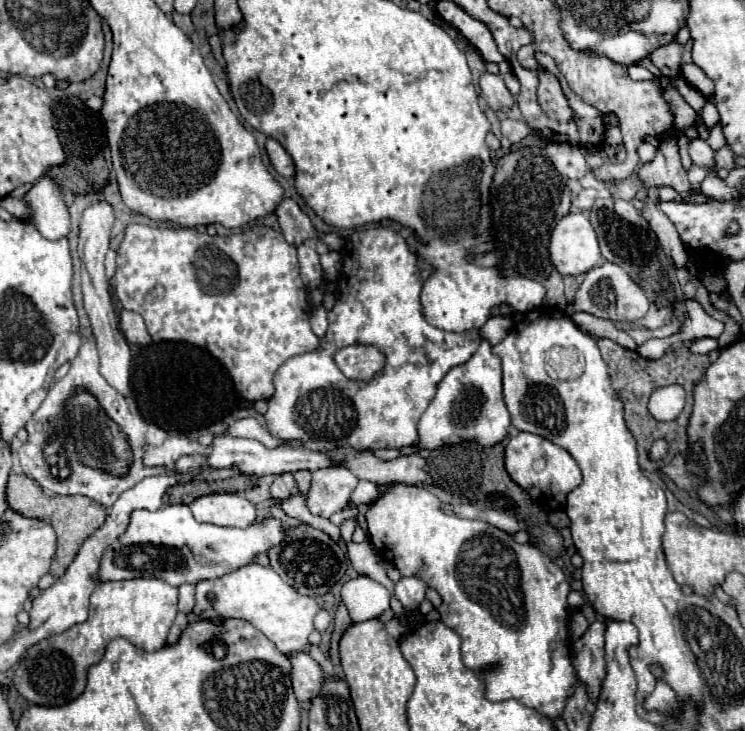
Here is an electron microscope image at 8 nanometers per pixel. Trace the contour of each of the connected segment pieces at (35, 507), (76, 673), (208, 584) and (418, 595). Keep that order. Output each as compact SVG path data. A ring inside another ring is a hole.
M23 474L9 476L7 490L5 490L5 500L7 500L9 508L15 510L17 514L27 516L27 518L43 520L43 522L47 522L47 524L51 524L55 528L55 534L57 534L57 540L59 540L55 560L61 560L61 564L53 564L53 568L59 568L59 570L65 570L71 564L71 560L75 558L75 554L81 548L83 540L87 536L91 536L91 532L101 528L105 524L105 516L107 516L107 510L101 504L95 504L95 500L91 500L87 496L55 496L55 498L47 498L47 496L43 496L41 488L31 478L27 478Z
M133 578L133 580L121 580L121 582L99 582L95 592L91 594L89 618L83 624L75 624L69 630L65 630L61 634L53 634L53 636L41 640L39 644L31 646L13 674L13 686L29 704L63 706L63 704L75 700L85 690L87 668L97 664L103 658L107 642L111 642L113 638L125 638L133 646L143 648L147 652L159 650L167 642L167 634L175 620L175 614L177 614L177 588L169 586L163 580Z
M255 562L217 580L199 582L195 588L197 604L193 612L199 618L243 618L251 622L257 630L261 630L283 654L295 654L305 650L307 636L313 632L313 618L319 612L319 604L313 596L299 594L295 588L285 584L273 568L265 568Z
M417 576L401 578L395 584L395 598L403 604L405 610L415 610L425 600L425 582Z

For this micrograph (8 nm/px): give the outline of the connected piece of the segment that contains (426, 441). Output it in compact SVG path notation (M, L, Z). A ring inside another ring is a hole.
M481 342L477 352L459 366L453 366L437 386L437 394L429 408L423 412L417 432L419 440L407 448L391 450L371 450L379 460L395 460L417 450L435 450L445 444L457 444L465 440L475 440L485 448L491 448L505 440L511 428L511 416L501 394L501 360L491 352L489 342Z

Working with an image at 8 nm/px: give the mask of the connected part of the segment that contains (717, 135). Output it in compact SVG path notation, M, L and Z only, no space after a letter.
M719 124L711 128L711 132L709 132L709 136L707 136L707 144L709 144L713 150L719 150L719 148L723 148L723 146L727 144L727 142L725 142L725 136L723 136L723 130L721 130Z

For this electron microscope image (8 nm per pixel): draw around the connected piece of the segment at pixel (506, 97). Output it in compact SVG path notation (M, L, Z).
M483 72L479 78L479 88L481 88L481 96L489 108L507 112L513 106L513 96L507 90L507 86L503 84L503 78L499 74Z

